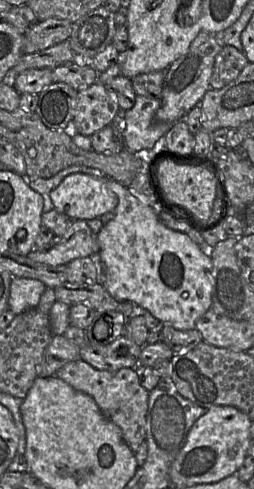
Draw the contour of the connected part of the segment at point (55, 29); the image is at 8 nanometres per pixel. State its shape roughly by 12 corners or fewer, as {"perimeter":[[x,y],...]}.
{"perimeter":[[37,21],[24,34],[23,54],[69,41],[72,25]]}

